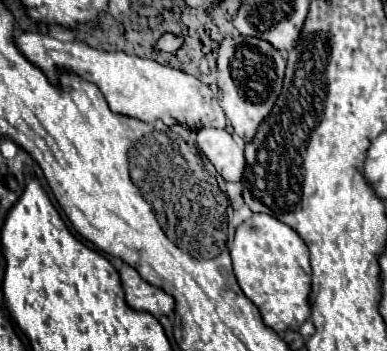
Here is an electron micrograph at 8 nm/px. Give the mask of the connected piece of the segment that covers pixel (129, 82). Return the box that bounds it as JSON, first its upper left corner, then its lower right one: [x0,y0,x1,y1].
[16,32,226,128]

